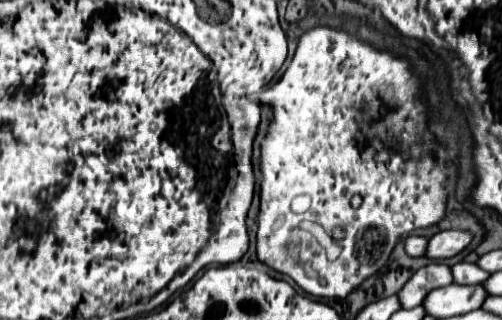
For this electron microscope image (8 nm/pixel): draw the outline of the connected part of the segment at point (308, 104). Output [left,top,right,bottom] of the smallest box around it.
[256,26,446,298]

